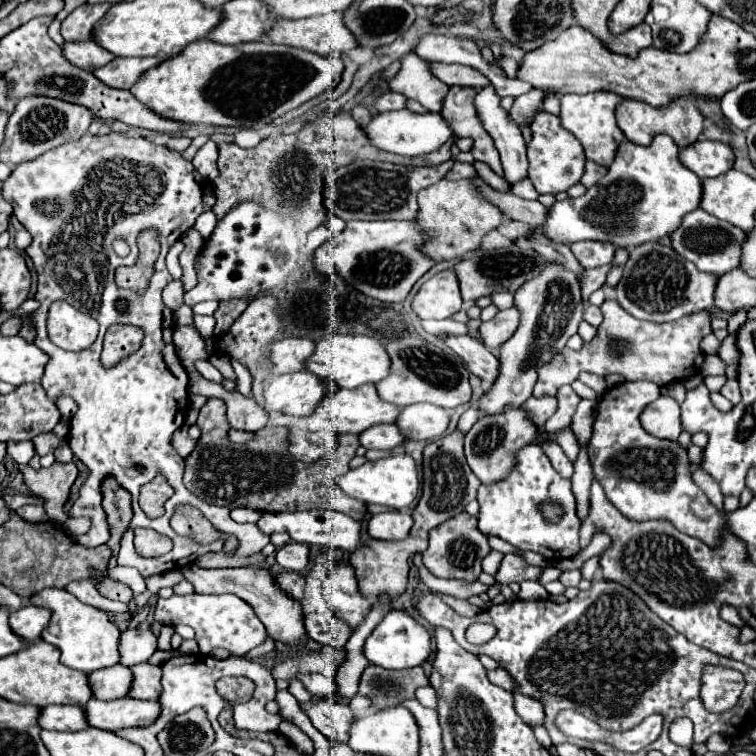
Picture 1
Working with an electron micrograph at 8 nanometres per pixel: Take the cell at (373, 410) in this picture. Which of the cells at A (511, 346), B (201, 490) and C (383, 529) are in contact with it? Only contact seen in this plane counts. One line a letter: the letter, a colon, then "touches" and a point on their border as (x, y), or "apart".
A: apart
B: touches (348, 433)
C: apart

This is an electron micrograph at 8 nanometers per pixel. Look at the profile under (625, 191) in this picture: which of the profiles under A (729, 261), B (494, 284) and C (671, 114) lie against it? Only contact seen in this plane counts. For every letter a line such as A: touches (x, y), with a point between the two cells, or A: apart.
A: touches (682, 218)
B: touches (519, 241)
C: touches (652, 138)

